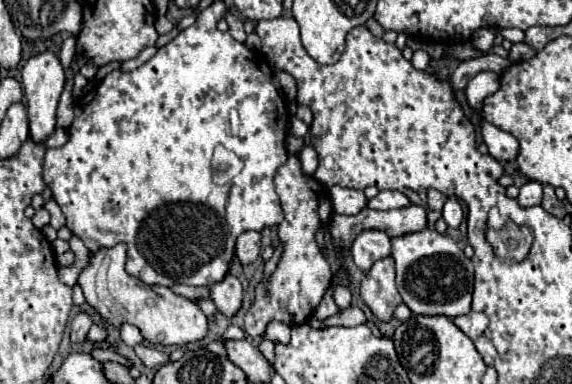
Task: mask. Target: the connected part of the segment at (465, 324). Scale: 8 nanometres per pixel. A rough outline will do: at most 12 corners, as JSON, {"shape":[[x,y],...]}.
{"shape":[[485,313],[455,317],[457,325],[467,337],[475,341],[489,325]]}

